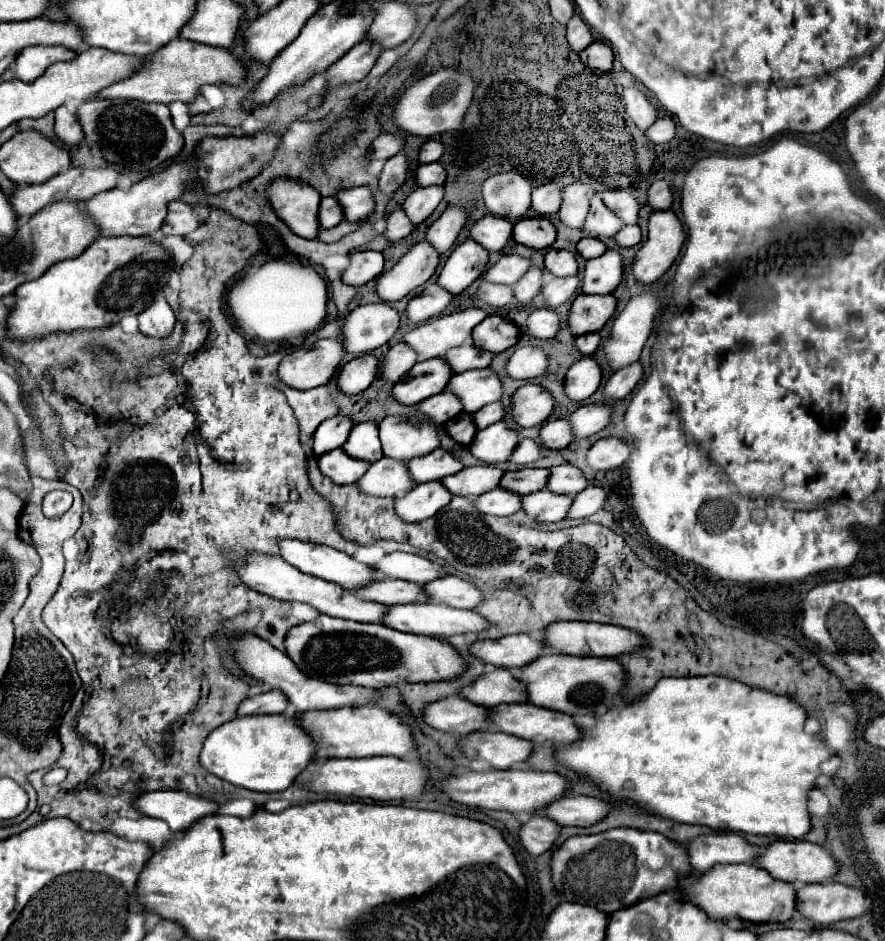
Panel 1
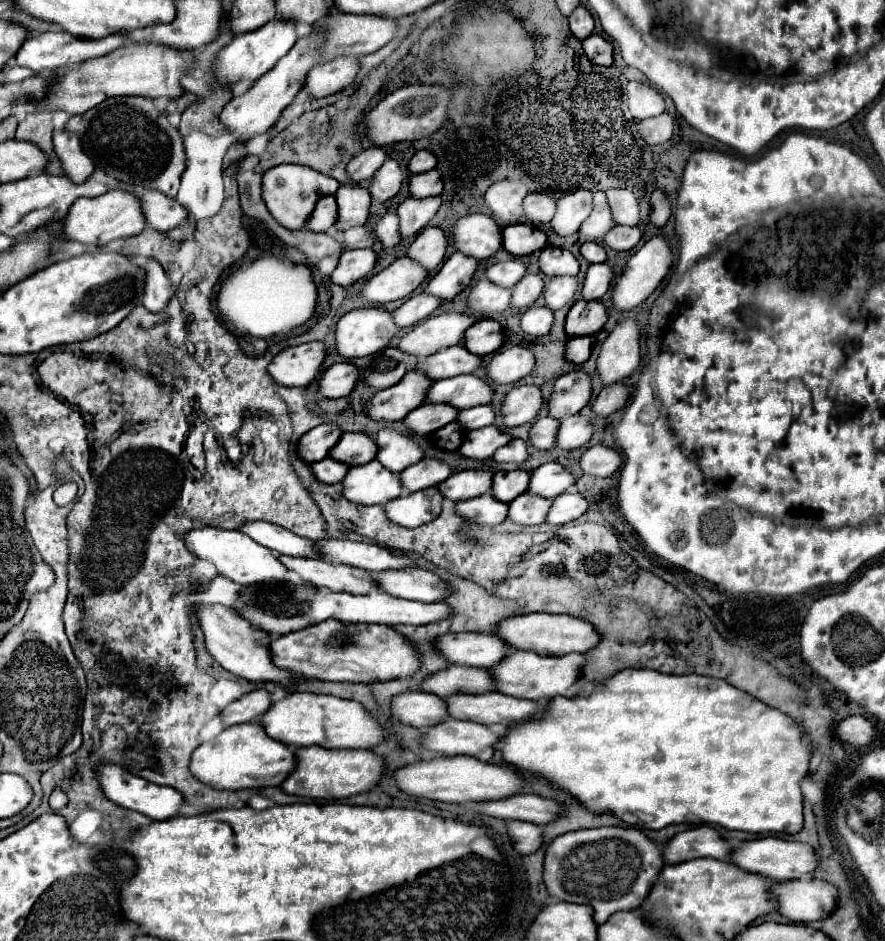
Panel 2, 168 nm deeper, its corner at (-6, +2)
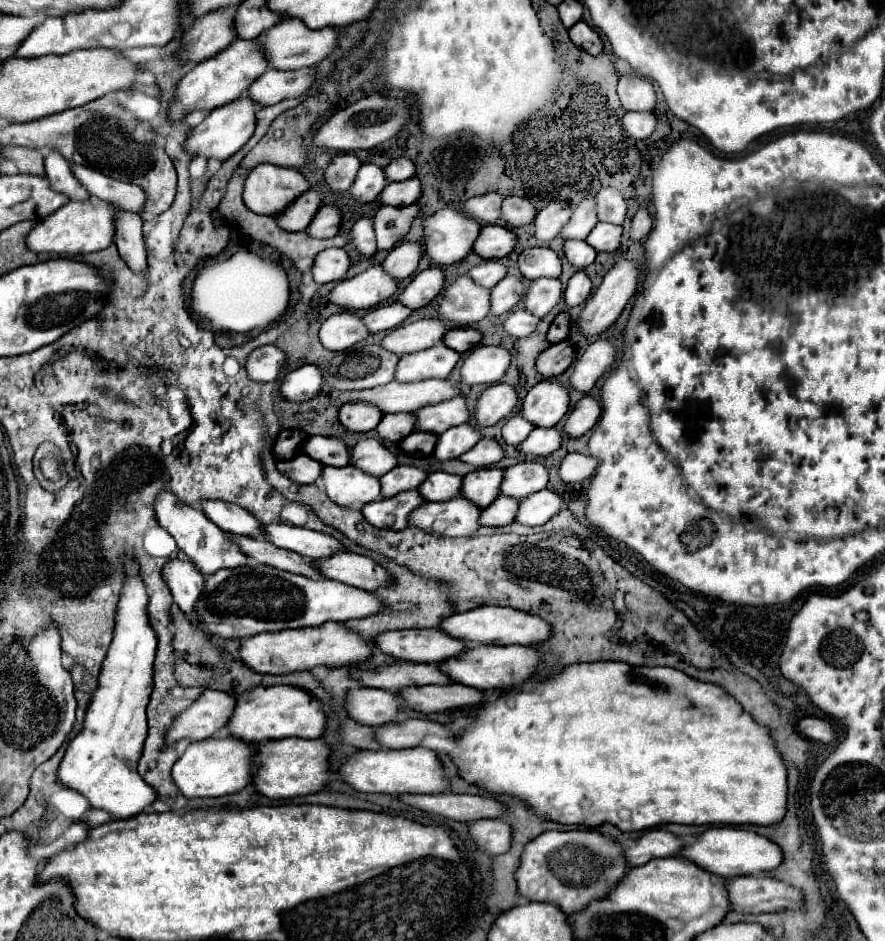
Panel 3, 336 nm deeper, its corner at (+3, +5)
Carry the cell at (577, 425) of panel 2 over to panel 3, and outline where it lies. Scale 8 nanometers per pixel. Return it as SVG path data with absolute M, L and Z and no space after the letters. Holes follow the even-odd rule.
M558 426L552 428L534 428L534 432L518 446L522 454L534 456L550 456L562 446L562 430Z

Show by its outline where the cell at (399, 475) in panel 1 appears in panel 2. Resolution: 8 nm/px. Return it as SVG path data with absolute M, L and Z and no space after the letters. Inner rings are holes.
M377 459L367 465L351 467L341 485L343 497L357 505L385 505L403 495L399 475L387 471Z

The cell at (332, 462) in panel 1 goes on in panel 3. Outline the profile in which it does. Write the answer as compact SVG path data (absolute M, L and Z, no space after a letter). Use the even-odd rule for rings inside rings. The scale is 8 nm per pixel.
M298 454L292 460L278 460L278 470L298 484L314 484L322 476L322 464L306 454Z

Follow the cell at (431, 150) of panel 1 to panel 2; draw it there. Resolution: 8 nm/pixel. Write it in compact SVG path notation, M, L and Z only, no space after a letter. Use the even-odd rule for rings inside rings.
M417 151L409 161L409 173L425 173L435 167L435 157L429 151Z

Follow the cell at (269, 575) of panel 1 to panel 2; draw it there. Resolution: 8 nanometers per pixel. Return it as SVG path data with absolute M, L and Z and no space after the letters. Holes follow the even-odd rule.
M201 527L201 529L191 529L185 533L185 547L199 559L209 559L219 575L225 575L227 579L241 583L241 585L255 585L255 583L267 583L271 579L275 581L285 581L287 569L279 559L271 553L271 549L255 543L251 537L243 535L241 531L227 531L219 527Z

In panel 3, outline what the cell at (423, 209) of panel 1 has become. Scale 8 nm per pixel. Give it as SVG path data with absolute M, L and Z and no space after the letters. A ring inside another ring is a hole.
M418 204L412 206L380 206L376 212L378 250L392 250L408 234L412 220L418 214Z

